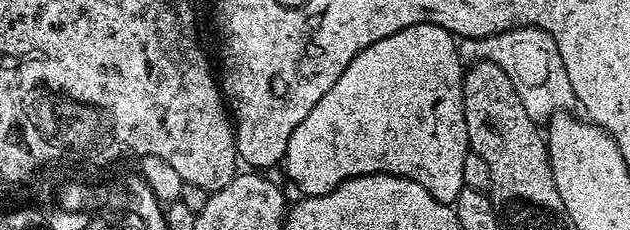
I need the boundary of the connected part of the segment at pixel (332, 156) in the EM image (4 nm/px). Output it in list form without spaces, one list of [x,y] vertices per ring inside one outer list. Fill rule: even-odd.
[[[412,25],[379,43],[371,43],[335,79],[335,87],[311,107],[307,119],[295,127],[287,143],[283,170],[293,180],[298,194],[307,197],[327,195],[352,177],[389,173],[406,177],[423,187],[436,201],[453,205],[466,188],[465,160],[471,150],[463,107],[463,62],[453,34],[434,25]]]

